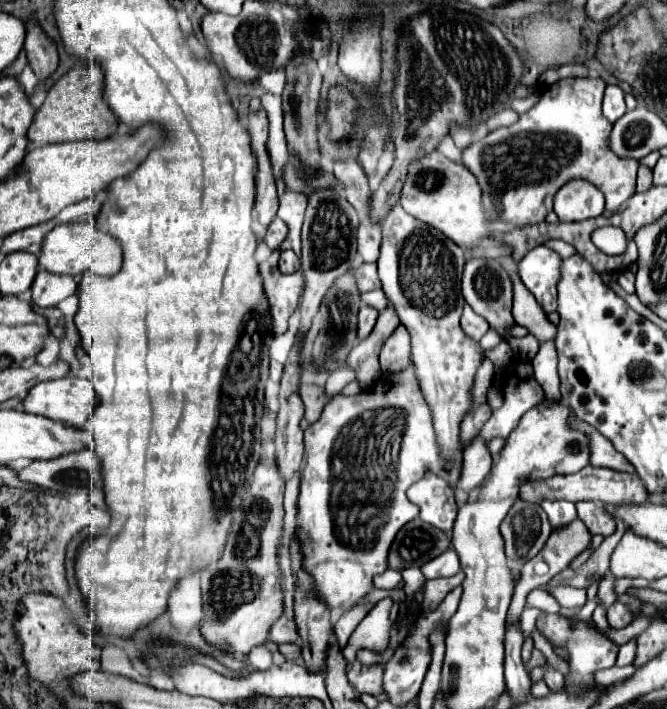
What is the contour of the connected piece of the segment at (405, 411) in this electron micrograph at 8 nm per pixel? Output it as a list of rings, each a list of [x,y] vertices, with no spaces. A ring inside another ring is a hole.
[[[410,365],[400,373],[384,375],[372,391],[360,391],[350,397],[336,395],[330,399],[320,419],[304,431],[304,451],[306,461],[302,467],[296,519],[298,541],[302,545],[302,565],[314,581],[314,591],[320,601],[330,609],[350,611],[370,593],[374,587],[374,575],[388,569],[386,555],[400,527],[418,515],[418,507],[406,497],[408,487],[420,481],[428,471],[444,471],[444,457],[436,441],[432,413],[420,393],[414,367]]]

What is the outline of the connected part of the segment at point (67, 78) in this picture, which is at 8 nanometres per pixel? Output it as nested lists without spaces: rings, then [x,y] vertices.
[[[78,63],[62,79],[58,79],[38,107],[32,125],[28,127],[30,143],[66,143],[76,139],[106,139],[118,129],[118,121],[102,97],[102,71],[92,63]]]

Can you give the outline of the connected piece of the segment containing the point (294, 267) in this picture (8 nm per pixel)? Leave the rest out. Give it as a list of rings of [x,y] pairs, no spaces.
[[[286,249],[280,253],[280,271],[282,273],[296,273],[300,269],[300,259],[296,257],[296,253],[292,253],[292,249]]]

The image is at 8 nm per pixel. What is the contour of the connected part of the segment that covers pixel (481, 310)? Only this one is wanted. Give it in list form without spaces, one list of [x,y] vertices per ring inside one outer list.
[[[470,257],[466,261],[464,275],[462,275],[462,295],[464,295],[466,303],[478,315],[482,315],[490,323],[490,327],[496,329],[498,333],[502,333],[506,327],[514,325],[512,313],[510,313],[510,307],[512,307],[512,281],[510,281],[506,269],[496,259]]]

